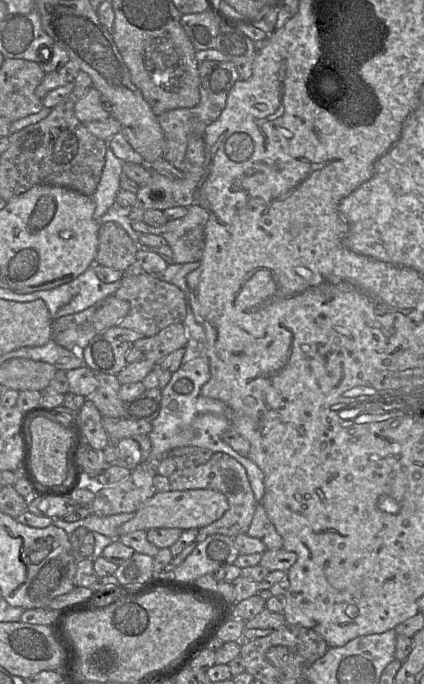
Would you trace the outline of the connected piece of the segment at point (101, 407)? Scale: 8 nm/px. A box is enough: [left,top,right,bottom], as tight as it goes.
[87,372,124,419]

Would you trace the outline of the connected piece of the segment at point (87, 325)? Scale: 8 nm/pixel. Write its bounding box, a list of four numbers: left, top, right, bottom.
[51,296,129,352]

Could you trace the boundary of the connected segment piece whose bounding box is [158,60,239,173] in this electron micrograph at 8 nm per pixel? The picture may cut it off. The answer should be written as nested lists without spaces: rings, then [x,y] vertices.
[[[206,60],[199,62],[199,92],[200,102],[192,108],[179,108],[158,116],[159,124],[163,130],[165,148],[163,158],[182,173],[188,172],[186,150],[191,134],[204,135],[208,125],[215,122],[223,111],[232,86],[239,80],[234,63],[230,61]]]

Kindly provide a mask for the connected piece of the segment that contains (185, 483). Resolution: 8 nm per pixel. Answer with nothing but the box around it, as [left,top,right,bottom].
[169,452,258,542]

